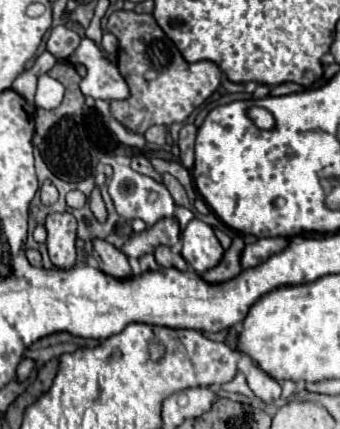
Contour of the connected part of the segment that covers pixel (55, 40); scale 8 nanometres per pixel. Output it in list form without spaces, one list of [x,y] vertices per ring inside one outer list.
[[[66,26],[52,28],[50,37],[46,43],[46,49],[50,50],[56,58],[68,58],[80,44],[81,38]]]

